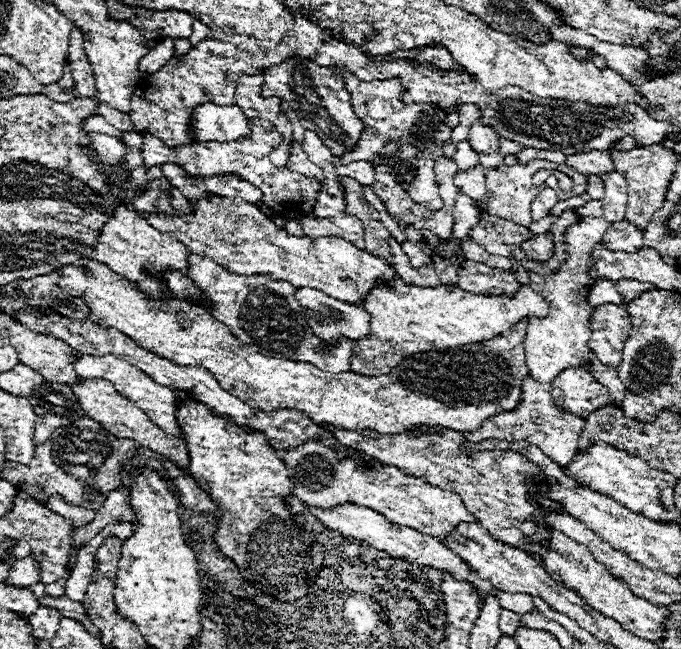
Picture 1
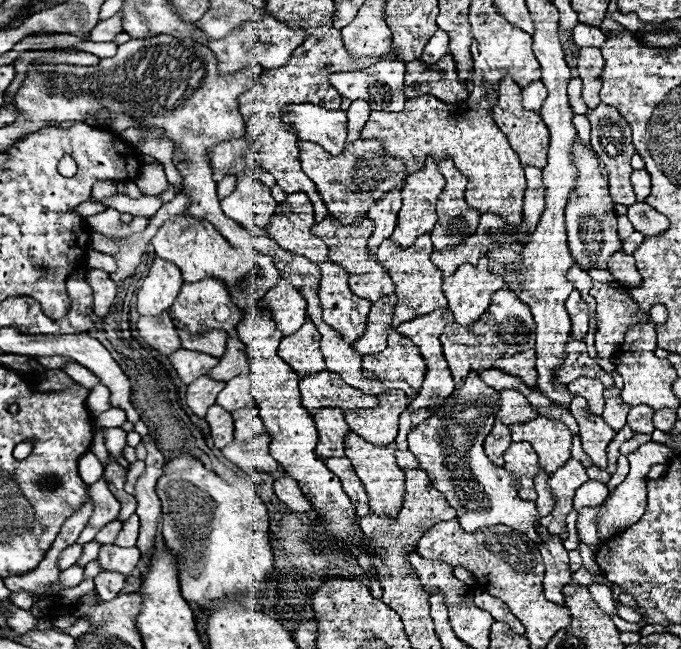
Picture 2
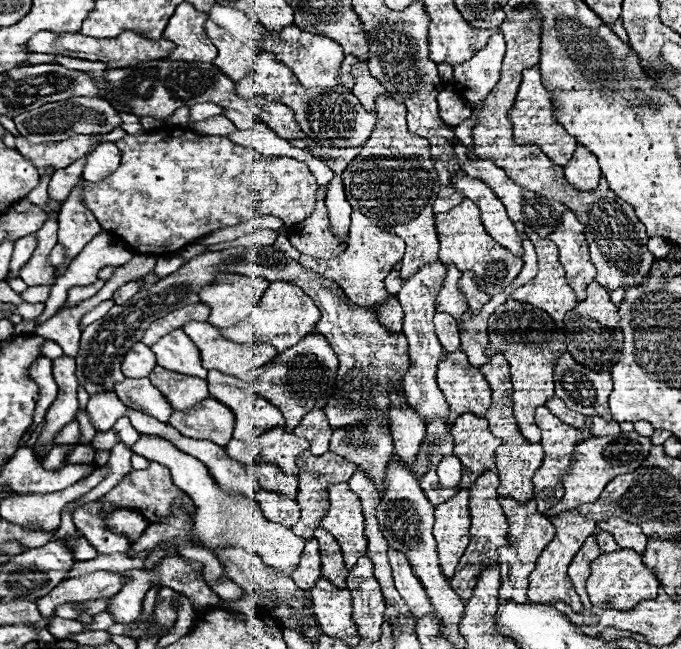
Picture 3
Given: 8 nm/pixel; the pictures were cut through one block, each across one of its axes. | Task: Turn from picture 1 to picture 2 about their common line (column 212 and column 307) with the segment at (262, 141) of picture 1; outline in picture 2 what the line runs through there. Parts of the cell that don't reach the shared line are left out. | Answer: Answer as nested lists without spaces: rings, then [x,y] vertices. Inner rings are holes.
[[[376,138],[372,140],[356,140],[348,142],[344,152],[338,156],[328,154],[322,146],[314,142],[299,141],[300,164],[306,176],[316,184],[324,204],[332,218],[340,220],[346,226],[356,226],[368,214],[368,210],[382,200],[394,188],[404,188],[408,172],[400,158],[394,158],[386,152],[384,144]],[[368,176],[368,180],[364,178]]]

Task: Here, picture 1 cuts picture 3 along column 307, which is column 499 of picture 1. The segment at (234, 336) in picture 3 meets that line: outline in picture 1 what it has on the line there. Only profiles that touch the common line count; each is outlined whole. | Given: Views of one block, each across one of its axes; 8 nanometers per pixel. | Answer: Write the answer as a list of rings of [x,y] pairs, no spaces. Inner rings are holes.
[[[402,278],[394,280],[394,288],[396,290],[376,286],[360,304],[372,316],[372,334],[366,340],[356,342],[352,350],[350,365],[355,373],[365,376],[388,374],[388,370],[408,358],[408,354],[492,340],[504,330],[512,330],[522,318],[544,318],[550,310],[548,302],[530,286],[520,286],[512,298],[506,294],[472,294],[446,284],[438,288],[408,286]]]

